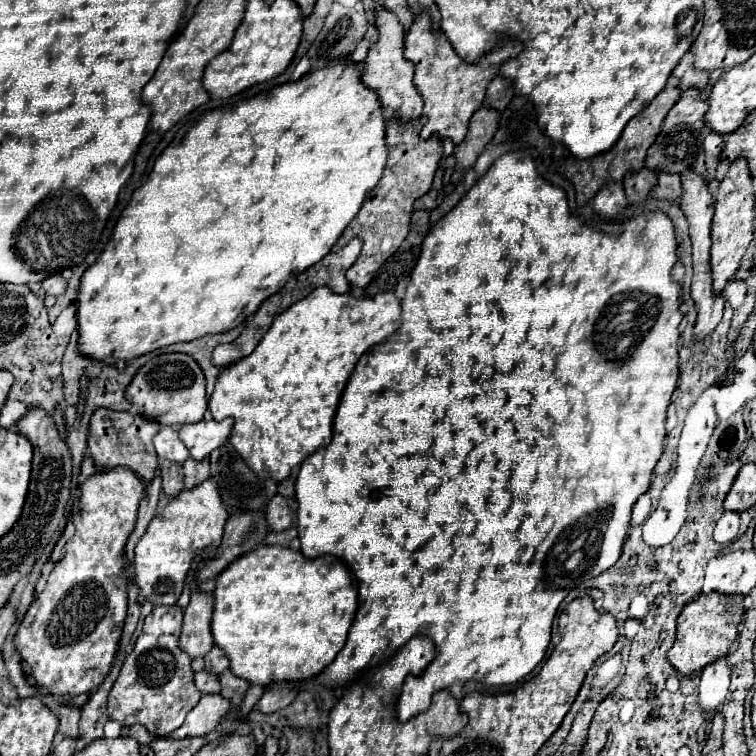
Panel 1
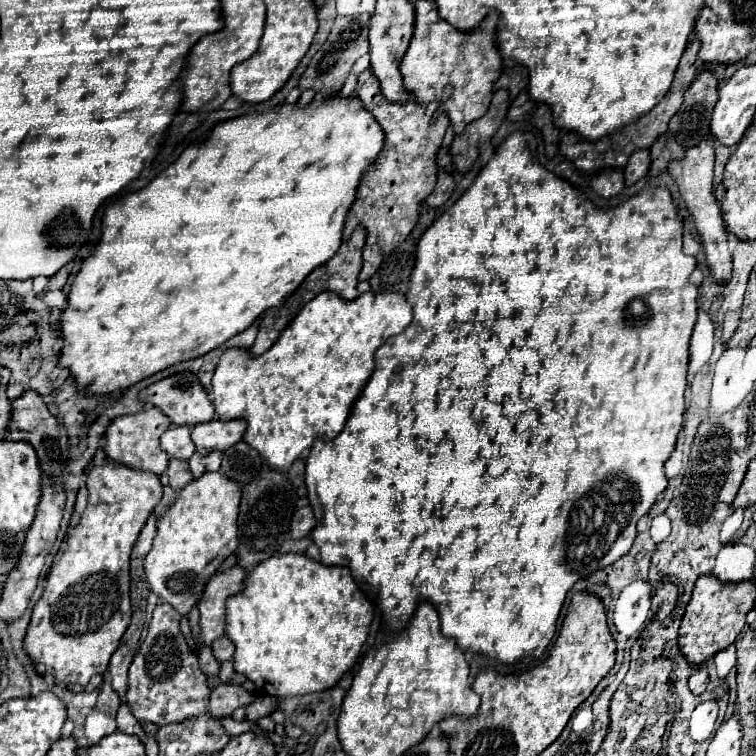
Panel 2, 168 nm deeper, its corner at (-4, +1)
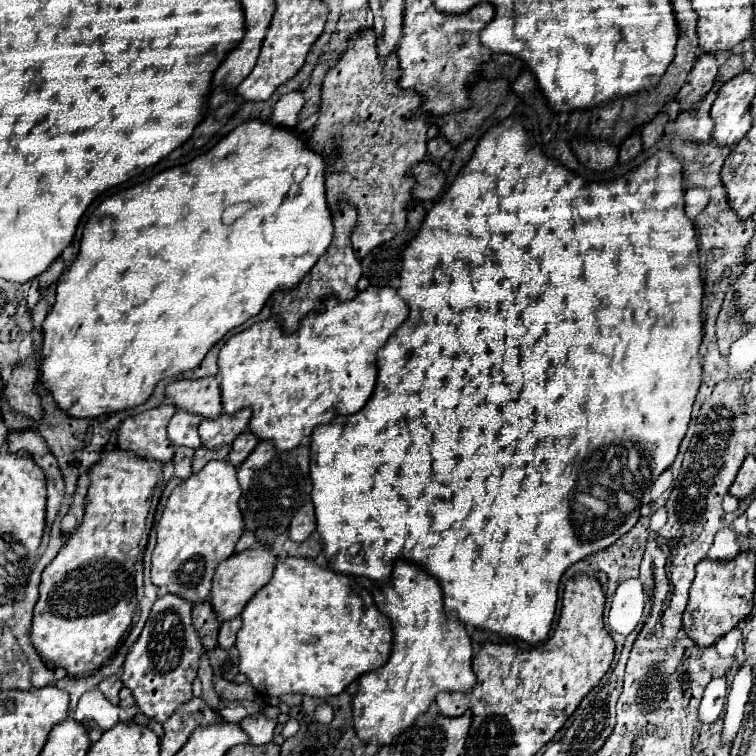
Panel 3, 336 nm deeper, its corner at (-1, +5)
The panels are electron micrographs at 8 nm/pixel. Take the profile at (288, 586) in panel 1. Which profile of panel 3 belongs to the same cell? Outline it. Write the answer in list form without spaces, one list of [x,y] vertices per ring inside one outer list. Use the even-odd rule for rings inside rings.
[[[286,558],[280,560],[274,566],[274,574],[270,578],[270,582],[266,586],[262,586],[244,606],[240,618],[242,618],[242,628],[238,630],[238,638],[236,638],[236,648],[238,648],[238,656],[240,656],[240,672],[248,676],[248,680],[252,682],[252,686],[266,698],[270,696],[284,696],[284,694],[308,694],[308,696],[316,696],[316,698],[326,698],[326,696],[336,696],[340,694],[352,680],[356,680],[358,676],[362,676],[364,672],[372,672],[376,668],[380,668],[390,654],[390,640],[392,640],[392,630],[390,630],[390,622],[388,618],[376,608],[370,592],[368,598],[362,598],[364,588],[360,584],[356,584],[356,580],[352,576],[328,570],[318,566],[314,560],[310,558]]]

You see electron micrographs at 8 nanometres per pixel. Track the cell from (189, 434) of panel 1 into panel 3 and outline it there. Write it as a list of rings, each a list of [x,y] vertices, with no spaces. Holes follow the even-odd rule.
[[[244,408],[236,416],[218,416],[218,418],[206,418],[200,422],[198,432],[204,448],[222,448],[226,444],[232,444],[238,434],[242,434],[248,426],[252,410]]]

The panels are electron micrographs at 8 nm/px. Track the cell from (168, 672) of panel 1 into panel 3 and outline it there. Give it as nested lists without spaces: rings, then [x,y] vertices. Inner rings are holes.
[[[174,594],[158,598],[140,638],[128,650],[122,666],[122,682],[132,690],[138,710],[160,724],[166,722],[178,706],[192,698],[192,680],[198,672],[202,644],[190,622],[190,612],[192,604]]]

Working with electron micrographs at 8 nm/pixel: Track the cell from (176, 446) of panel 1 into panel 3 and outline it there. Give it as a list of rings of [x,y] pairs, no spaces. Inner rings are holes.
[[[178,410],[168,424],[168,440],[174,444],[174,448],[178,446],[198,448],[200,446],[200,436],[196,430],[198,424],[200,424],[200,418],[196,414]]]

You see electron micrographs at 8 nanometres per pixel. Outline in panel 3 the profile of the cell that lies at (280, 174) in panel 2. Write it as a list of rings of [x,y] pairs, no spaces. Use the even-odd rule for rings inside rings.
[[[246,120],[240,126],[236,126],[230,134],[218,140],[218,144],[196,156],[184,166],[174,166],[158,176],[154,176],[148,182],[136,184],[128,190],[122,190],[110,198],[106,198],[92,214],[92,218],[84,226],[82,242],[80,242],[80,254],[70,266],[66,274],[62,274],[58,288],[56,288],[56,302],[52,306],[52,312],[44,320],[44,346],[42,346],[42,364],[40,364],[40,382],[52,392],[56,404],[72,416],[78,418],[96,418],[102,414],[112,414],[118,410],[126,410],[132,406],[138,406],[148,400],[154,386],[162,378],[170,378],[176,374],[182,374],[186,370],[196,368],[206,352],[222,340],[230,330],[244,324],[248,318],[256,316],[264,302],[276,292],[276,290],[290,290],[294,288],[308,272],[310,268],[320,260],[320,256],[328,250],[334,226],[332,226],[332,214],[328,210],[326,202],[326,184],[324,176],[328,170],[328,158],[318,154],[310,148],[304,134],[296,132],[294,128],[282,128],[272,126],[270,122],[262,120]],[[304,164],[308,168],[306,178],[298,184],[292,178],[292,172]],[[232,204],[250,204],[248,212],[244,212],[240,218],[236,218],[232,224],[222,222],[222,212]]]

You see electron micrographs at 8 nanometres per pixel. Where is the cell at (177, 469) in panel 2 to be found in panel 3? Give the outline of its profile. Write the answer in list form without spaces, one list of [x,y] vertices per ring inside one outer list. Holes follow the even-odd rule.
[[[178,448],[178,450],[176,450],[176,454],[174,454],[174,458],[172,458],[174,476],[176,476],[176,478],[186,480],[186,478],[192,476],[192,468],[190,468],[192,454],[194,454],[192,448]]]

